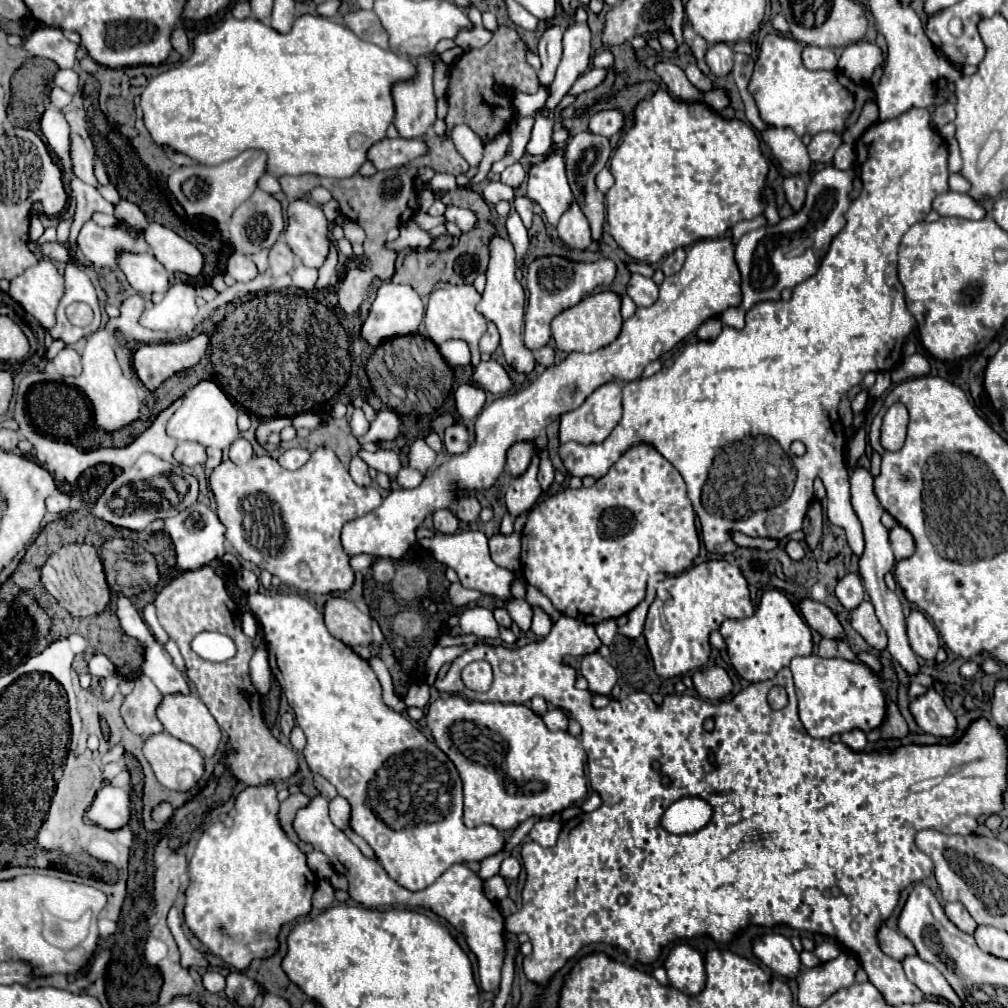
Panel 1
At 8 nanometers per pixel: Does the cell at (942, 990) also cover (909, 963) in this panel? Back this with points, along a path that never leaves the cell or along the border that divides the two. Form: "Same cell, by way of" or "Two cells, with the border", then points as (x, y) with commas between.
Same cell, by way of (933, 978), (916, 965)

